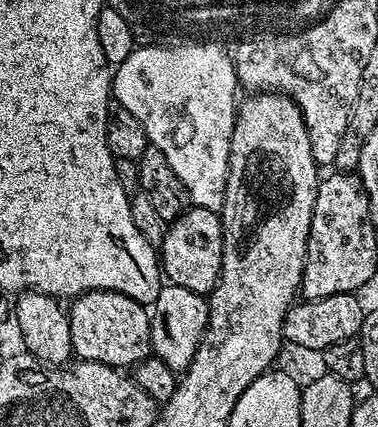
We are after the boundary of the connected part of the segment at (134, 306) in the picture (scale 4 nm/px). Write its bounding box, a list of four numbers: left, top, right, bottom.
[67,291,149,367]

